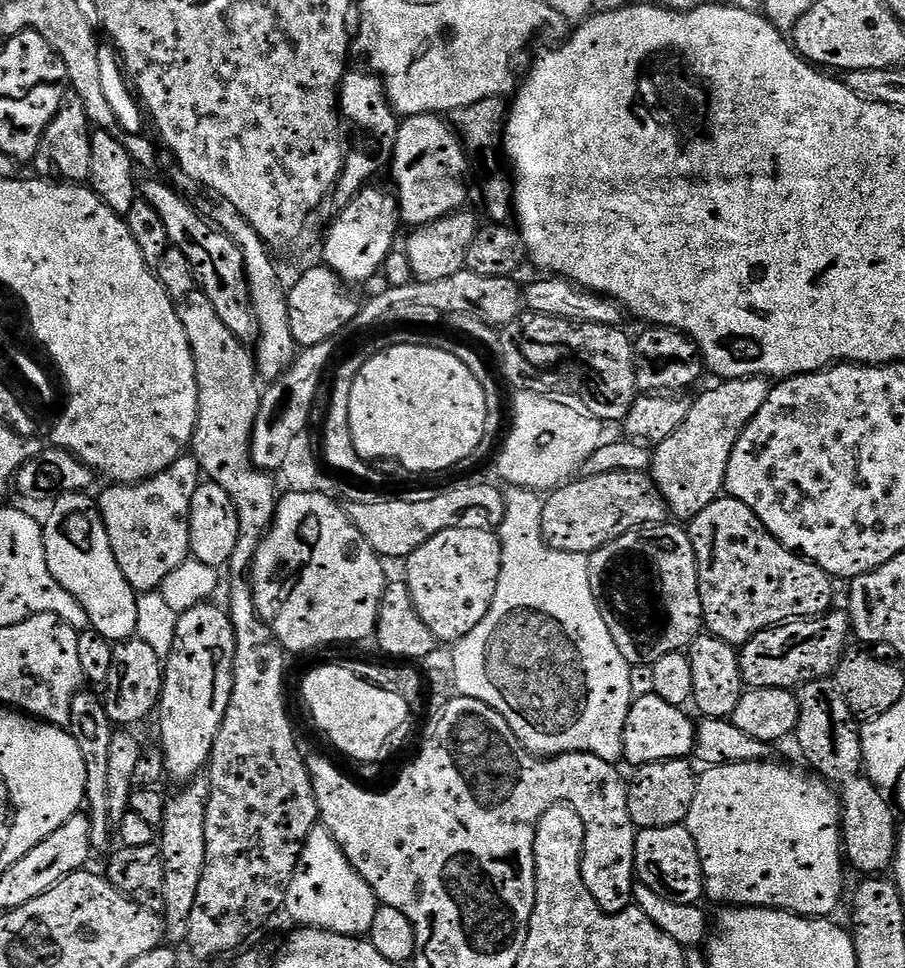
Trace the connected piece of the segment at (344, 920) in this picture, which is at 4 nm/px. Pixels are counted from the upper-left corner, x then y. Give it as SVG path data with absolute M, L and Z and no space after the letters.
M323 826L312 828L300 855L300 864L286 890L283 911L288 912L290 919L297 920L297 925L305 928L321 928L334 934L364 938L370 926L374 926L377 907L374 890L370 890L366 878L350 866L330 830Z

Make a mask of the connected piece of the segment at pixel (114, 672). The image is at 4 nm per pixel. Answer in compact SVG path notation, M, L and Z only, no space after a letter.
M137 638L122 641L114 647L114 662L110 665L110 678L102 688L102 699L106 714L112 719L113 725L132 726L139 720L144 720L148 715L157 711L160 695L164 692L164 664L162 659L146 645L145 642Z

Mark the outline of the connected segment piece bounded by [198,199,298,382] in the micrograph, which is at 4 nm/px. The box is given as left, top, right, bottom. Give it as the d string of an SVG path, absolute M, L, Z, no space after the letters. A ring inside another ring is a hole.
M211 199L199 201L198 207L211 223L220 231L225 232L239 246L244 255L244 269L248 279L248 293L252 299L252 315L256 317L257 337L254 341L254 359L257 373L265 381L280 379L288 368L295 363L298 346L290 334L290 314L288 313L288 288L280 281L280 272L272 261L273 253L264 239L238 214L234 206L223 202L213 202ZM216 203L216 204L211 204ZM256 347L256 348L255 348Z

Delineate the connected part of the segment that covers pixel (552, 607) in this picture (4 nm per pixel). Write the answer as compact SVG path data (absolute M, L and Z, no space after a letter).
M507 485L503 494L506 514L498 529L502 546L498 590L486 618L452 648L456 691L498 710L498 714L506 718L510 730L514 730L525 748L537 757L589 752L619 765L624 760L622 734L626 714L634 699L634 668L622 658L618 646L614 646L610 626L606 626L606 618L602 618L602 610L598 610L594 590L590 590L589 557L554 550L547 544L542 534L544 503L539 493Z

